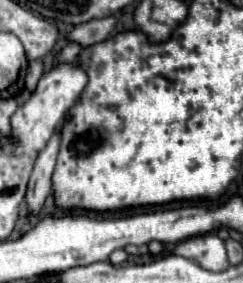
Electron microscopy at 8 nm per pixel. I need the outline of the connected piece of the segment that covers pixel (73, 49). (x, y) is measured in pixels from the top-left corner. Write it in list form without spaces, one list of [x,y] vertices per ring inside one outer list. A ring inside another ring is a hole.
[[[68,43],[68,45],[62,47],[60,53],[56,55],[56,63],[72,63],[72,61],[76,61],[78,53],[80,53],[80,45]]]

